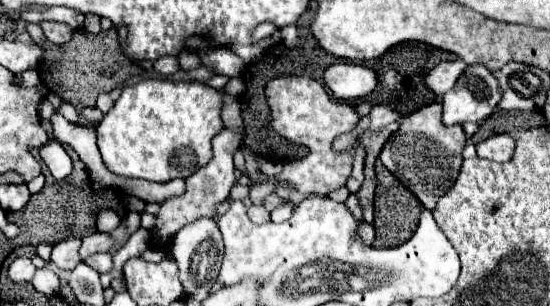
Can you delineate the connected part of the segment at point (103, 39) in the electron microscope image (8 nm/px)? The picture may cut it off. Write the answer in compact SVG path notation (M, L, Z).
M115 28L99 34L75 30L71 42L63 46L45 44L45 58L39 66L39 76L41 80L47 80L45 84L49 86L49 90L59 94L65 102L73 104L77 110L95 106L95 100L101 92L111 92L113 88L121 86L127 78L139 72L141 68L123 54Z

